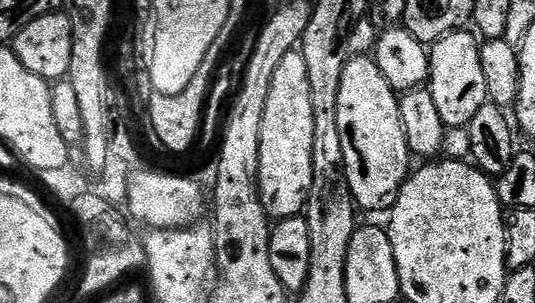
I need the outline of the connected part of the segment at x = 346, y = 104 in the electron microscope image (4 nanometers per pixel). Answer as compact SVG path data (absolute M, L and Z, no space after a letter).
M374 56L355 57L341 71L341 91L337 95L337 128L341 134L343 170L356 206L373 213L389 211L412 172L413 154L405 139L397 91L381 75Z

